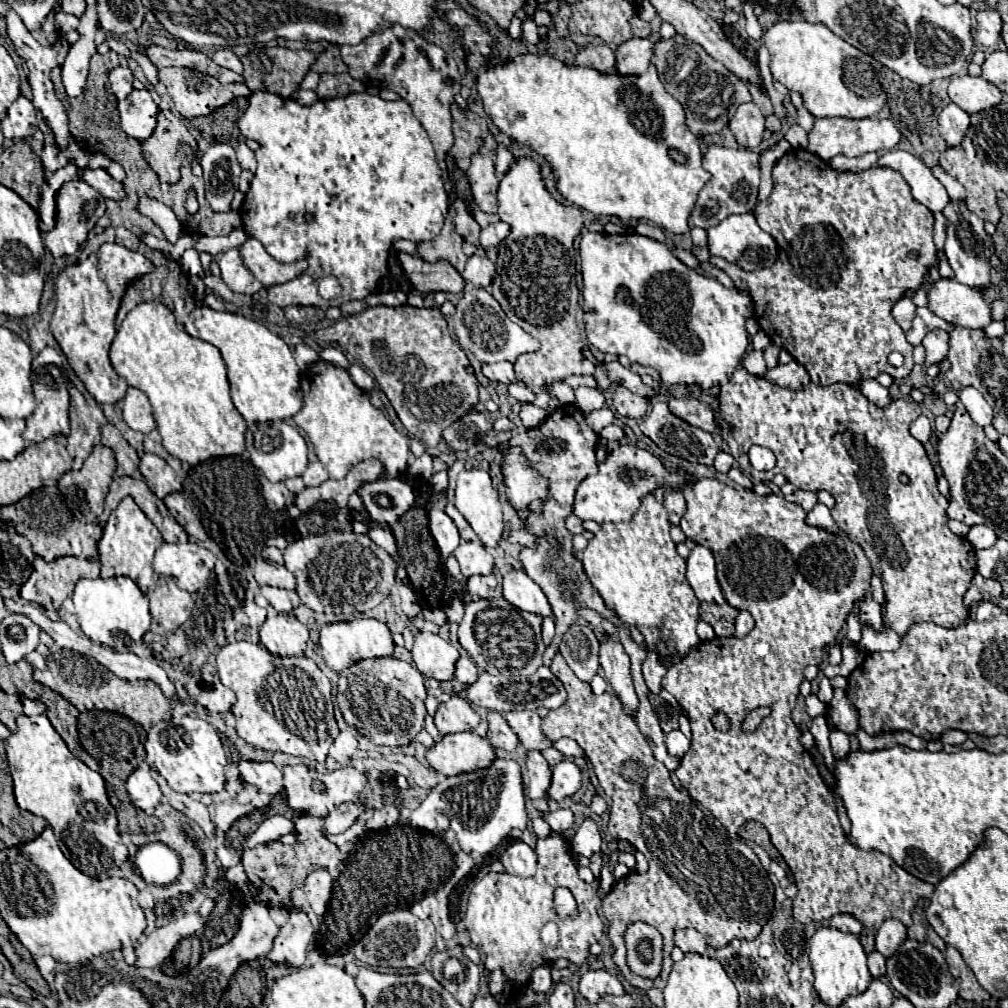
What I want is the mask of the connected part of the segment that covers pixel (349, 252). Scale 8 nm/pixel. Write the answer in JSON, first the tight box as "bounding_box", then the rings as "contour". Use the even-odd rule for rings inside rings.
{"bounding_box":[239,91,449,309],"contour":[[[253,91],[249,107],[239,119],[239,129],[245,137],[261,145],[255,151],[255,179],[239,209],[243,229],[247,235],[261,241],[267,253],[277,261],[291,263],[305,259],[309,263],[305,275],[287,285],[269,287],[271,303],[279,307],[315,305],[327,309],[329,303],[319,295],[315,285],[327,275],[337,277],[343,289],[341,299],[335,301],[365,299],[387,273],[387,257],[393,241],[409,239],[419,243],[439,235],[449,199],[433,145],[407,101],[385,101],[371,93],[349,93],[337,99],[317,99],[315,105],[307,107],[295,99]],[[307,213],[313,215],[313,221],[305,219]]]}

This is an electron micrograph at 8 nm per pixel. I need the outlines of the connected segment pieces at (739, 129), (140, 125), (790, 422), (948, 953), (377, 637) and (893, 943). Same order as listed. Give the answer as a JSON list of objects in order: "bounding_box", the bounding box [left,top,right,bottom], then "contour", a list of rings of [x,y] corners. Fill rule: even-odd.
[{"bounding_box":[729,103,765,149],"contour":[[[743,103],[737,107],[737,113],[729,121],[729,129],[741,147],[755,149],[763,141],[765,115],[755,103]]]},{"bounding_box":[119,89,159,141],"contour":[[[133,89],[125,101],[119,101],[121,129],[139,141],[145,141],[155,129],[155,115],[159,107],[155,95],[147,89]]]},{"bounding_box":[719,367,975,635],"contour":[[[739,367],[733,377],[729,379],[729,383],[725,383],[721,387],[721,393],[719,393],[719,409],[721,409],[721,415],[725,421],[729,421],[733,425],[733,431],[729,433],[727,437],[727,445],[729,445],[729,451],[731,455],[735,457],[735,461],[739,463],[739,467],[749,473],[753,479],[757,481],[773,481],[773,475],[781,473],[785,475],[785,479],[789,483],[793,483],[797,489],[803,489],[803,491],[819,491],[819,489],[825,489],[829,491],[833,497],[835,497],[835,507],[831,511],[837,527],[841,531],[845,531],[855,543],[861,543],[865,555],[869,557],[871,561],[871,567],[873,567],[873,573],[881,575],[883,579],[883,589],[885,589],[885,625],[889,629],[893,629],[895,633],[899,635],[907,635],[909,627],[915,625],[915,623],[925,623],[925,621],[931,621],[935,625],[941,625],[941,627],[961,627],[967,617],[969,617],[969,607],[963,603],[963,597],[971,585],[971,579],[975,575],[975,549],[969,541],[965,541],[963,537],[955,535],[949,527],[947,527],[947,505],[949,501],[939,493],[937,489],[937,477],[935,477],[935,471],[933,471],[933,465],[925,453],[925,447],[921,445],[921,441],[917,441],[911,433],[909,433],[909,427],[911,423],[921,415],[921,407],[915,403],[915,401],[907,401],[907,399],[897,399],[897,401],[891,401],[885,409],[883,407],[877,407],[875,403],[871,403],[865,395],[861,395],[861,391],[857,391],[855,387],[849,387],[845,383],[833,383],[833,385],[817,385],[817,383],[809,383],[805,389],[787,389],[787,387],[779,387],[775,383],[769,383],[767,379],[763,377],[755,377],[751,373],[747,373],[743,367]],[[753,445],[761,445],[761,447],[767,447],[775,453],[777,457],[777,465],[773,471],[757,471],[751,467],[749,463],[749,449]],[[901,475],[907,475],[909,477],[909,483],[901,483],[899,477]]]},{"bounding_box":[945,947,991,1003],"contour":[[[947,947],[945,949],[945,961],[947,961],[955,981],[959,983],[959,997],[961,999],[975,1001],[975,1003],[983,1003],[983,1001],[991,999],[991,995],[977,983],[973,971],[965,965],[961,953],[955,947]]]},{"bounding_box":[319,619,393,671],"contour":[[[355,619],[351,623],[331,623],[321,629],[321,639],[319,639],[319,651],[325,661],[325,665],[333,671],[343,671],[345,667],[351,667],[353,663],[361,659],[371,659],[371,657],[389,657],[393,655],[393,639],[391,631],[383,621],[377,619]]]},{"bounding_box":[875,919,907,957],"contour":[[[887,919],[883,927],[877,931],[875,949],[881,951],[885,957],[891,957],[905,939],[907,939],[907,927],[897,919]]]}]

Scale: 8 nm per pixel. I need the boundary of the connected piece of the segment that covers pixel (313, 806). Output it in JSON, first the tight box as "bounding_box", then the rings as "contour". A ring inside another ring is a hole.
{"bounding_box":[283,765,365,817],"contour":[[[287,765],[283,767],[283,785],[287,793],[287,803],[291,809],[305,813],[305,815],[317,815],[325,817],[331,807],[343,801],[355,801],[365,785],[365,775],[353,767],[345,767],[333,773],[317,773],[305,765]]]}

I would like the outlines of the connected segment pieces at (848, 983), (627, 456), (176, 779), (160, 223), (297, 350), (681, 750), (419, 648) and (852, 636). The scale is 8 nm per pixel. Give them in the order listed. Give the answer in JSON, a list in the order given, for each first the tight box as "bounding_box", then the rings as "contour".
[{"bounding_box":[809,927,873,1007],"contour":[[[821,927],[815,931],[809,943],[809,961],[815,973],[815,983],[813,983],[815,993],[829,1007],[839,1007],[847,995],[865,991],[873,981],[867,969],[867,955],[863,951],[859,937],[853,933],[841,933],[835,927]]]},{"bounding_box":[573,445,691,523],"contour":[[[621,445],[609,453],[609,459],[605,463],[599,465],[597,475],[581,481],[575,493],[573,515],[577,515],[579,519],[593,519],[597,523],[629,521],[635,515],[643,495],[651,493],[657,487],[681,487],[685,483],[691,483],[691,477],[685,471],[669,471],[653,453],[631,445]]]},{"bounding_box":[145,703,229,793],"contour":[[[197,703],[196,708],[189,708],[189,714],[186,713],[178,719],[176,716],[180,714],[177,714],[177,711],[174,714],[174,710],[175,707],[171,721],[159,721],[147,733],[147,741],[145,741],[147,765],[155,769],[159,775],[163,775],[169,787],[175,789],[177,793],[219,793],[223,791],[227,783],[225,775],[229,769],[229,759],[221,743],[219,732],[212,723],[223,719],[224,713],[209,713],[205,707]]]},{"bounding_box":[137,195,187,243],"contour":[[[143,195],[143,197],[139,197],[139,201],[137,201],[137,209],[145,215],[145,217],[149,217],[163,233],[165,233],[165,239],[169,241],[169,243],[175,243],[179,239],[179,235],[185,235],[187,231],[185,231],[185,227],[183,227],[183,223],[177,219],[177,215],[173,213],[173,209],[171,207],[167,207],[167,205],[163,205],[161,201],[157,201],[157,199],[151,199],[151,197],[147,197],[147,195]]]},{"bounding_box":[293,343,319,369],"contour":[[[297,343],[297,345],[293,347],[293,353],[295,353],[295,361],[297,361],[297,365],[299,365],[301,369],[305,369],[307,365],[319,361],[319,355],[317,355],[309,345],[305,345],[305,343]]]},{"bounding_box":[665,731,689,759],"contour":[[[671,731],[671,733],[667,733],[667,735],[665,735],[665,745],[667,745],[669,755],[679,757],[679,759],[689,751],[689,739],[687,739],[681,731]]]},{"bounding_box":[411,631,459,681],"contour":[[[427,631],[417,633],[411,655],[413,655],[417,669],[425,677],[433,677],[437,681],[453,679],[459,651],[449,641],[441,639],[439,635],[427,633]]]},{"bounding_box":[845,615,861,645],"contour":[[[849,615],[849,619],[847,619],[845,639],[847,639],[851,645],[859,645],[859,641],[861,641],[861,625],[857,623],[857,617],[855,617],[855,615]]]}]

